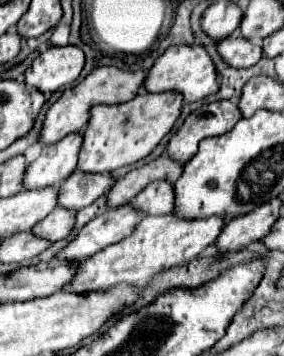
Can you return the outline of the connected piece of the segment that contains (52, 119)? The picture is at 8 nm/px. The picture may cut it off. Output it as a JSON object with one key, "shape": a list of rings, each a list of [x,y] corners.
{"shape":[[[97,67],[93,69],[83,81],[77,85],[69,87],[63,91],[63,95],[47,109],[43,127],[39,131],[39,145],[51,145],[57,143],[57,139],[63,139],[69,133],[79,133],[85,127],[85,119],[89,119],[89,107],[93,105],[117,105],[117,103],[127,103],[133,99],[145,81],[145,71],[123,71],[117,67]]]}

